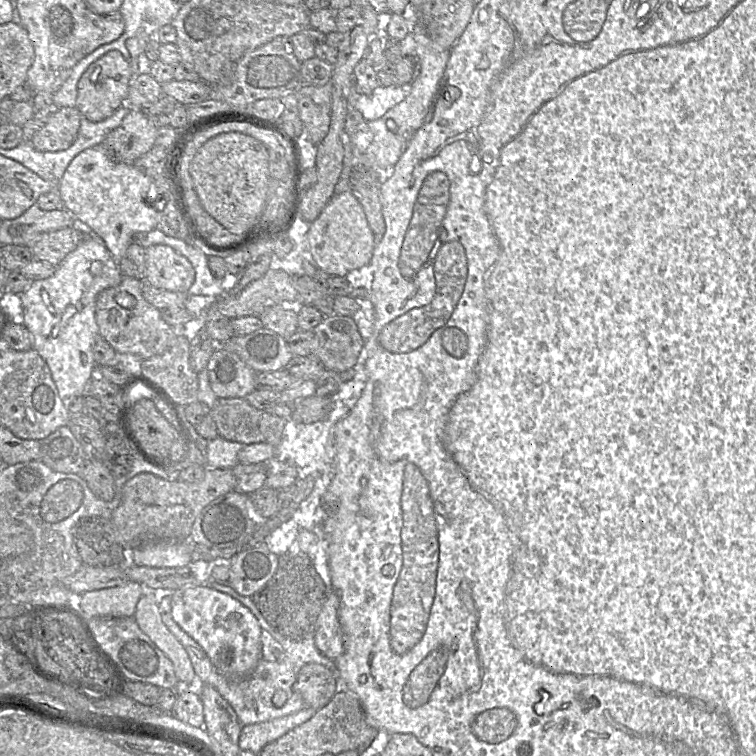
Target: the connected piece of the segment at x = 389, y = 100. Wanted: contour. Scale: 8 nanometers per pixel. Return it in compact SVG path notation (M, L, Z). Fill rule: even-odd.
M379 85L370 95L361 94L354 102L366 122L381 118L388 110L403 101L411 92L411 85Z

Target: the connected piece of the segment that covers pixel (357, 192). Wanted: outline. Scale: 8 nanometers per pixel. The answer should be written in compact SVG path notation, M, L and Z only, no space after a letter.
M354 166L349 177L349 190L362 205L368 224L374 234L374 248L385 233L381 205L381 183L377 170L371 167Z

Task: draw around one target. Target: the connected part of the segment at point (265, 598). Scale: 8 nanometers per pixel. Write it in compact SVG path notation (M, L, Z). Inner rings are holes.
M303 553L278 556L277 569L267 584L251 596L265 620L283 636L300 641L313 633L329 588L317 572L310 557Z

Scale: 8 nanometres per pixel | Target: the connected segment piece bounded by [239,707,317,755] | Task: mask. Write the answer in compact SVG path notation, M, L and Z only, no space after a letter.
M306 707L288 716L243 726L239 737L239 747L241 750L248 750L258 755L267 744L309 720L316 711Z

